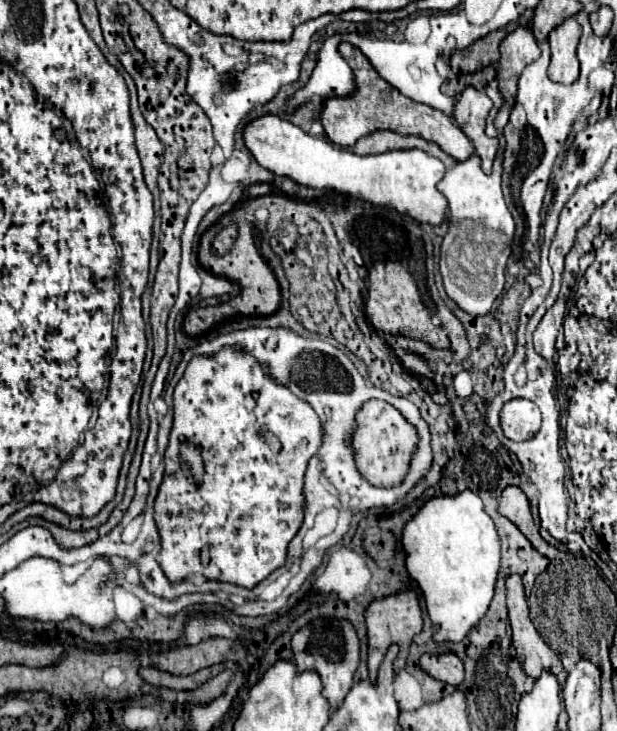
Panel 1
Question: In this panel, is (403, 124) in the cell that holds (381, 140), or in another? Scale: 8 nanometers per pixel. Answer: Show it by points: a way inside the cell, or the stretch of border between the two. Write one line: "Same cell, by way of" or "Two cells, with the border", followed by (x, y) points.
Two cells, with the border (350, 149), (365, 135), (370, 135), (375, 131), (389, 130), (397, 132), (399, 135), (414, 135), (425, 139), (425, 141), (436, 143), (449, 155)

